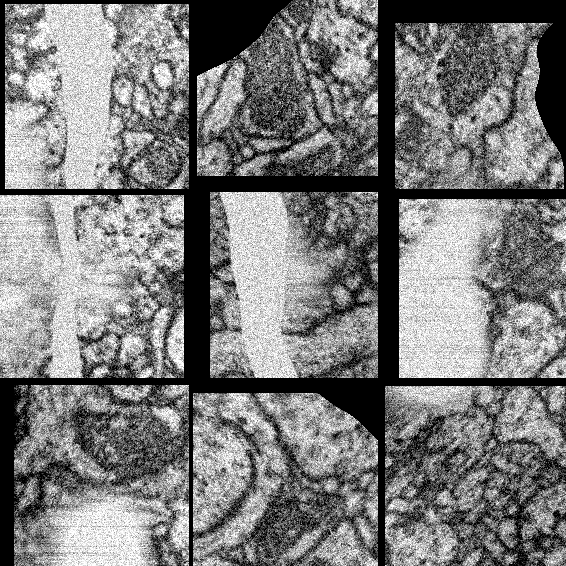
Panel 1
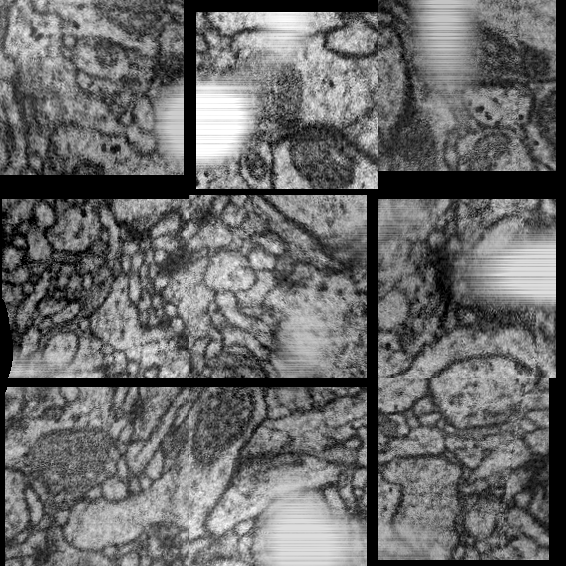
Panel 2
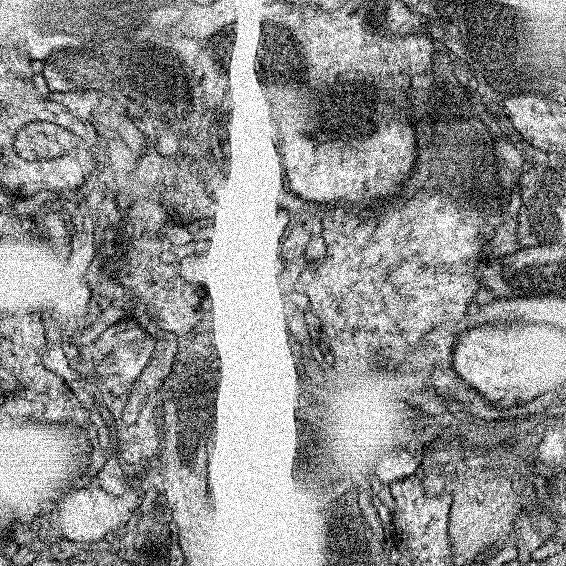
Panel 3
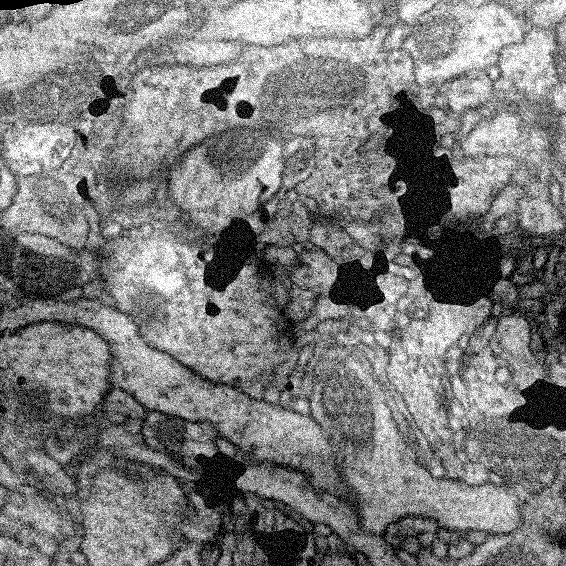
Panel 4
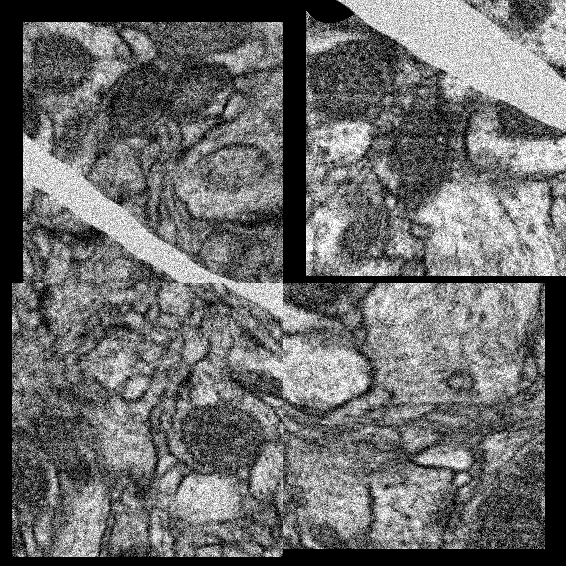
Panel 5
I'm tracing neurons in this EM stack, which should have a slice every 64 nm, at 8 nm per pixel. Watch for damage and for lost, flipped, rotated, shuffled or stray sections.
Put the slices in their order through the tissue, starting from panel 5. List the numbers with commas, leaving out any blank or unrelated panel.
5, 3, 1, 2, 4

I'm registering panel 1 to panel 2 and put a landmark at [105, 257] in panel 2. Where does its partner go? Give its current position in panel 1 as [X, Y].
[552, 462]

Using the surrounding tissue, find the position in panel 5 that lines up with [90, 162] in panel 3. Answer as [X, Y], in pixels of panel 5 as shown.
[181, 189]

